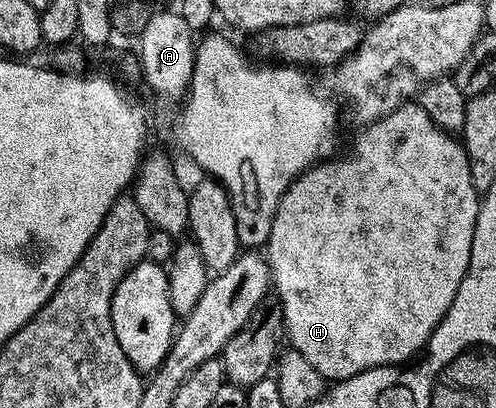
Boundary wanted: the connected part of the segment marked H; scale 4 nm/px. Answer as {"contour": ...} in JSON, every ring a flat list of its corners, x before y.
{"contour":[[404,104,391,114,369,123,363,130,366,131,355,140,354,147,343,158,334,156,311,166,289,186,276,208,270,241,264,247,272,290,273,293,278,293,277,301,280,303,285,337,289,345,300,352,300,356,304,356,304,360,308,360,308,364,312,364,312,368,316,368,322,378,331,383,343,382,345,378,368,372,377,366,409,363,409,358,421,346,423,349,429,343,432,332,438,327,440,320,444,320,448,308,452,308,452,300,456,300,456,292,460,288,460,280,464,280,464,272,468,272,472,256,472,236,480,205,480,192,472,184,466,147,453,133,446,133,438,127,418,104]]}

